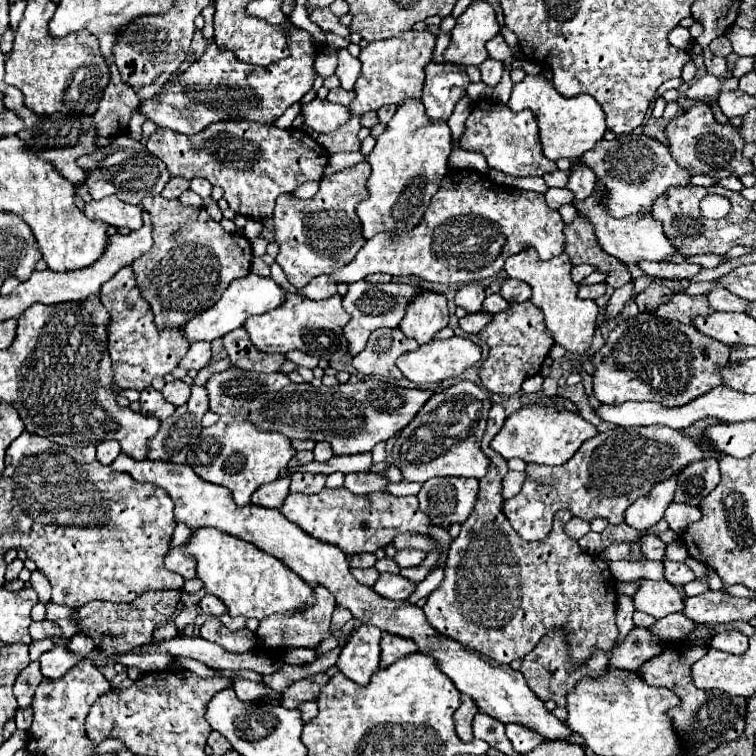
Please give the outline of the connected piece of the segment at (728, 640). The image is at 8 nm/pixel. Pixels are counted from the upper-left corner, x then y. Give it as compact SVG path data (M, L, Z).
M725 630L711 638L711 646L729 654L743 654L747 650L747 636L739 630Z

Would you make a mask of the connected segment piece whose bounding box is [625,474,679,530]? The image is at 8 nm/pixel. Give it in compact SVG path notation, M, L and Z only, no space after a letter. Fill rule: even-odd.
M673 474L665 482L659 482L657 486L653 486L649 494L645 494L643 498L637 498L633 506L625 510L625 522L637 530L647 530L655 526L663 518L665 506L673 500L673 494L677 490L677 476L679 474Z

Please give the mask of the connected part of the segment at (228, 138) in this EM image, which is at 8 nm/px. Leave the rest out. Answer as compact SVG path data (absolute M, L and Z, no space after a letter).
M217 122L199 134L181 136L179 132L159 128L147 140L147 150L163 160L171 176L187 180L205 178L213 186L225 190L225 200L235 214L253 220L271 218L275 198L293 192L305 182L319 182L323 178L329 156L307 132L297 128L281 130L277 126L263 126L257 122Z

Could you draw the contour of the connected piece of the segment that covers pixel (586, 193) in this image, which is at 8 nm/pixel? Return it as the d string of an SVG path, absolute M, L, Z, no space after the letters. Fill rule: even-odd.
M585 166L575 168L571 178L569 178L569 184L567 184L567 188L575 194L573 202L581 202L581 200L589 198L593 194L593 190L595 190L595 180L597 178L589 168L585 168Z

